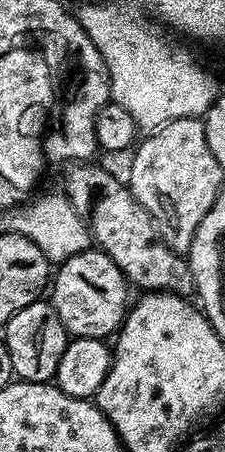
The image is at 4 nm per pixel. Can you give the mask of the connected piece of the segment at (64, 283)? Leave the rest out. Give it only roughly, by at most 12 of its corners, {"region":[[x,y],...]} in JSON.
{"region":[[91,248],[57,267],[52,305],[67,335],[110,337],[126,277]]}

